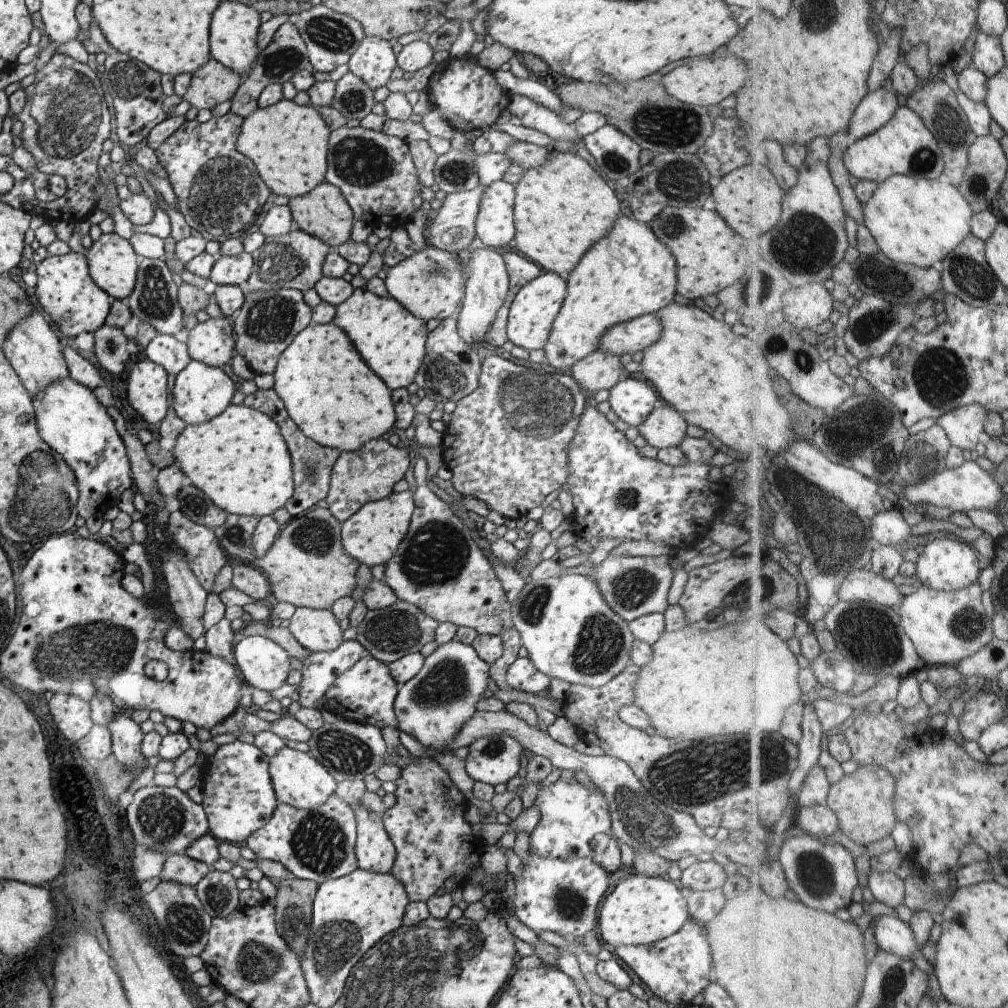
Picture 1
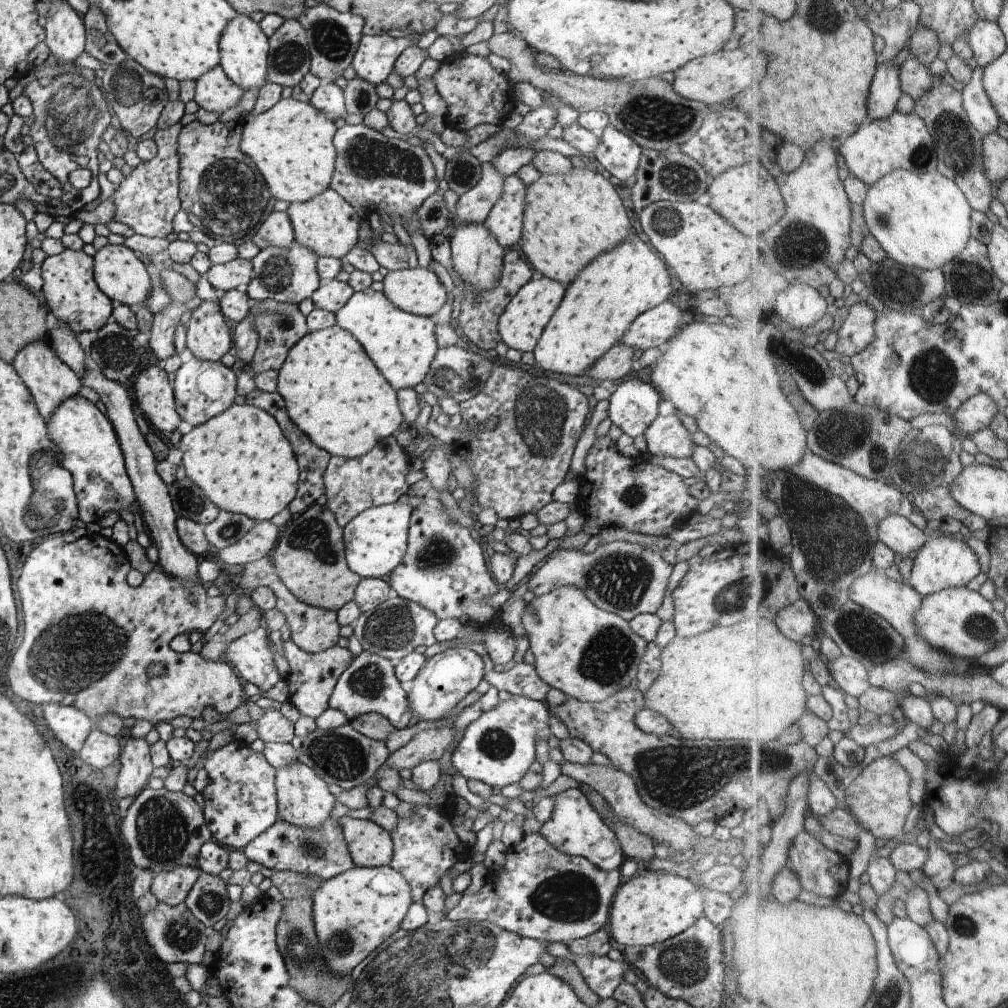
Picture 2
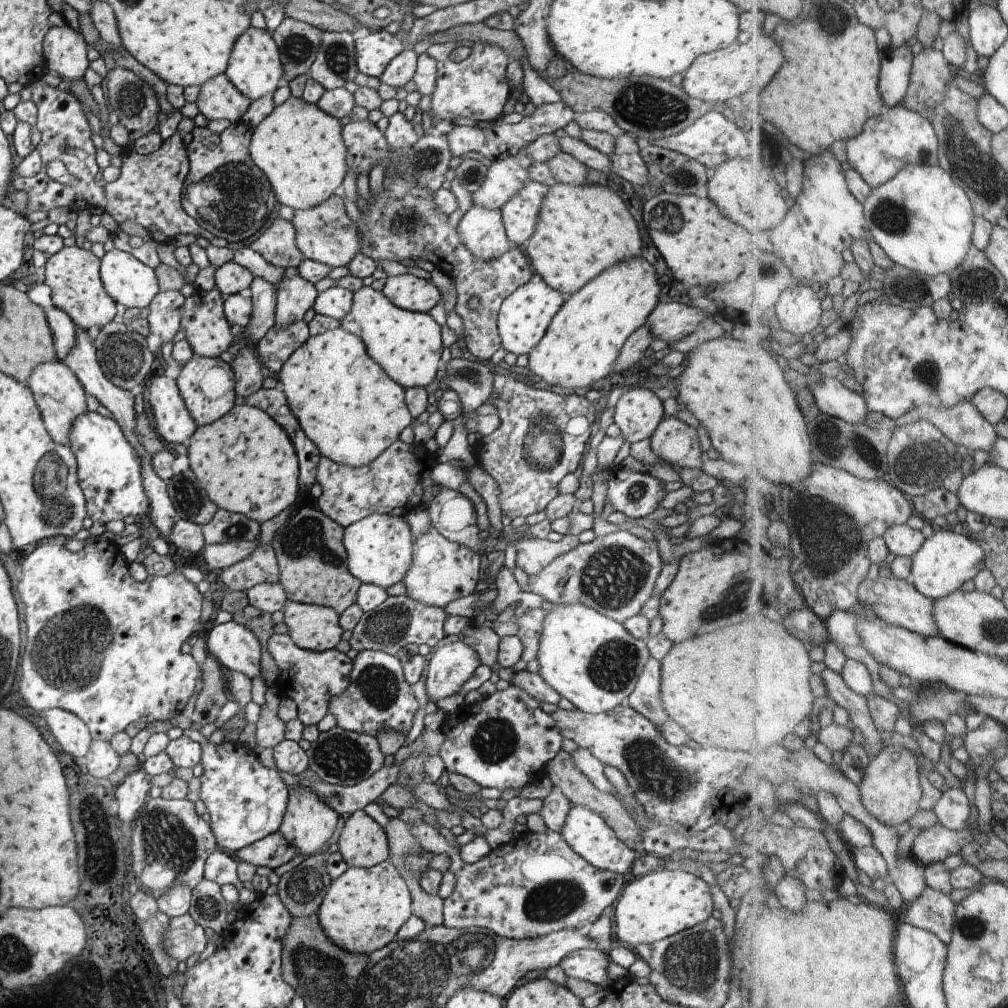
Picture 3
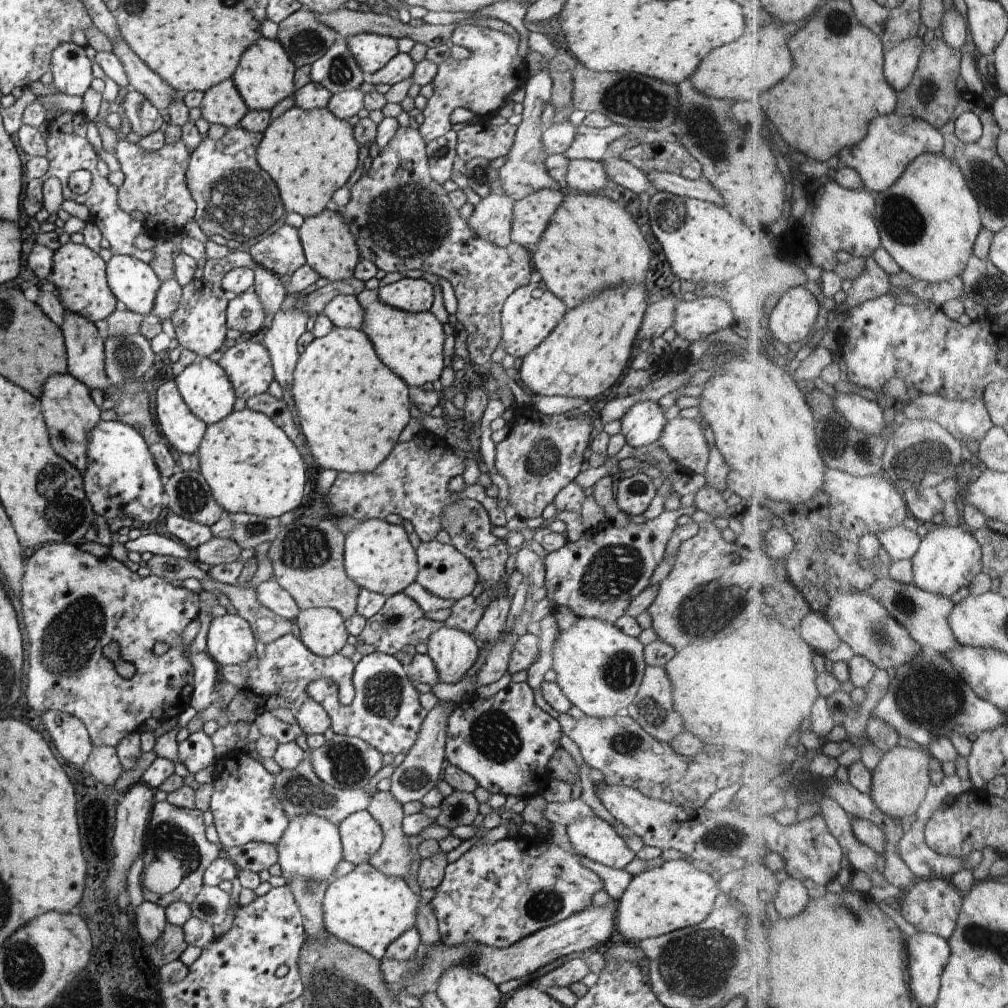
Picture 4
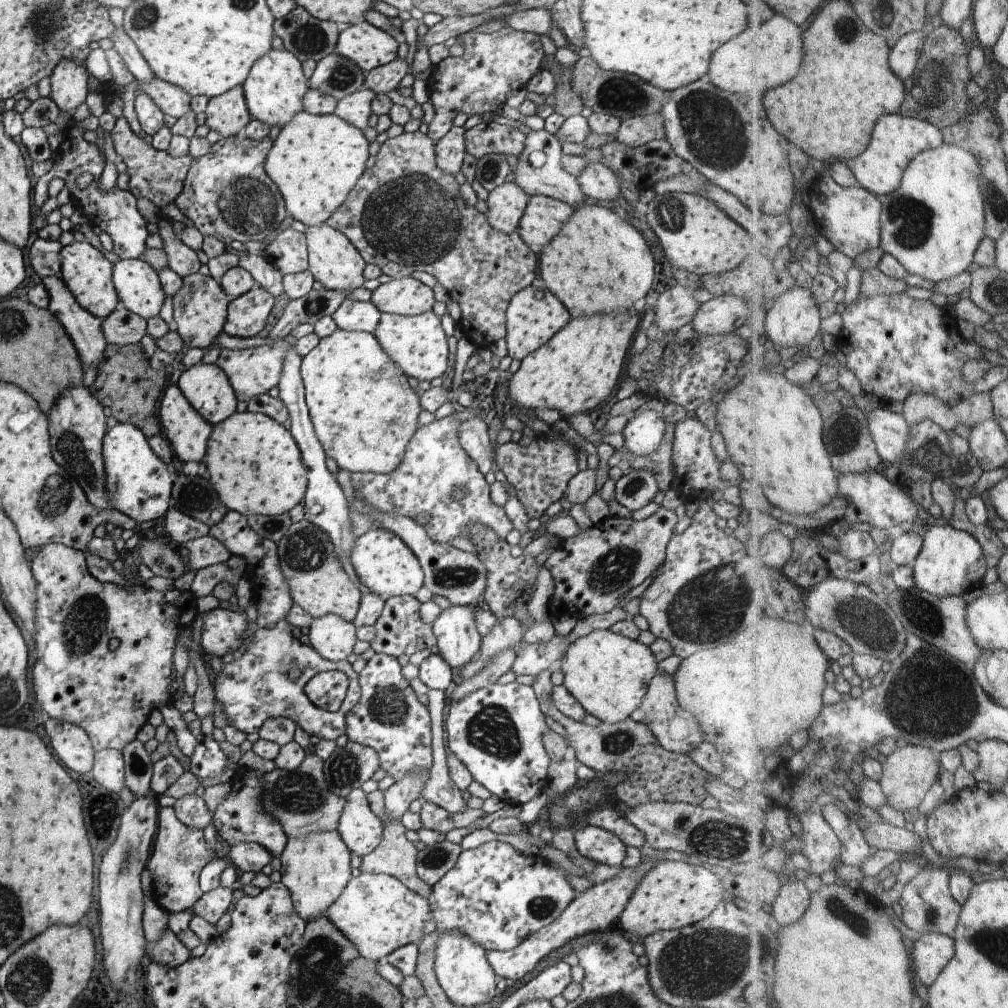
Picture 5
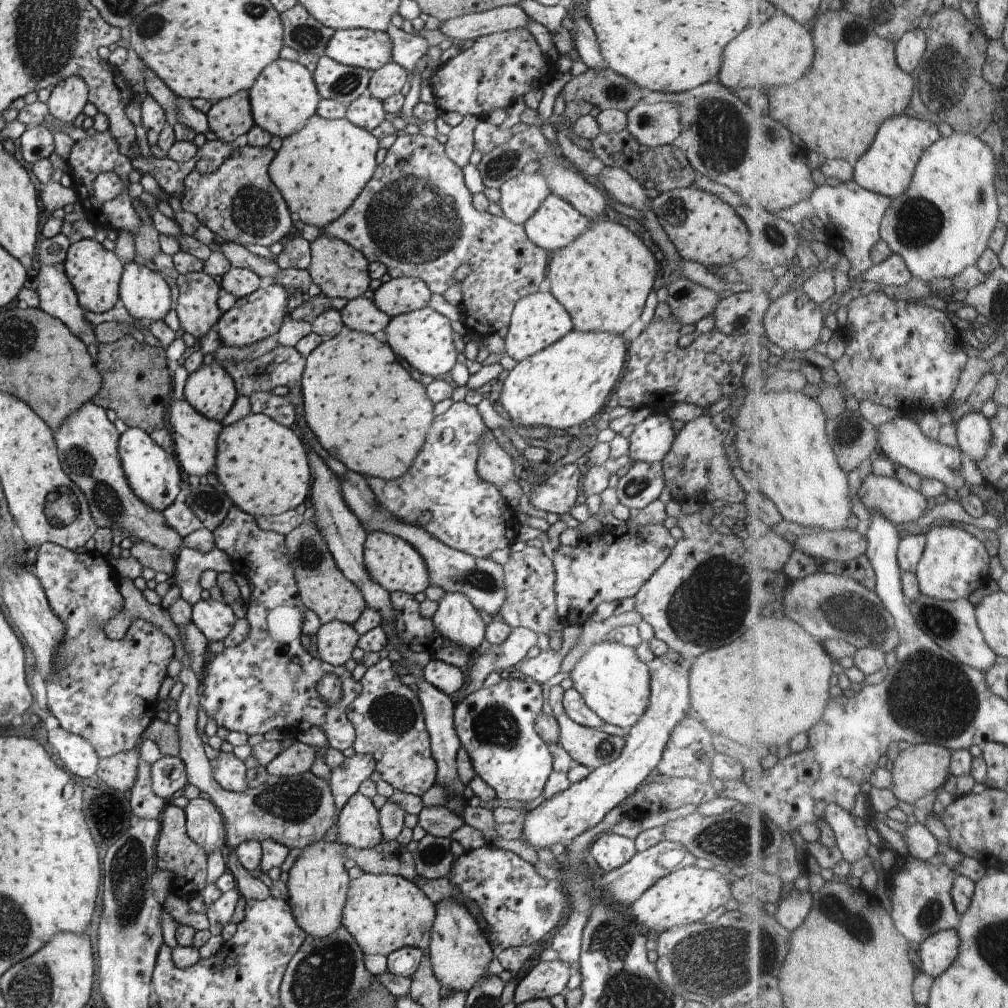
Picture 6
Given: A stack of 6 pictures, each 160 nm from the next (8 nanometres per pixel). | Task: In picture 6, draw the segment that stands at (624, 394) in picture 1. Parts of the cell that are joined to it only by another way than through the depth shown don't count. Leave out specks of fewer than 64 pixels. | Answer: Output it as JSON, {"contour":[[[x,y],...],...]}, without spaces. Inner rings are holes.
{"contour":[[[657,411],[629,431],[629,454],[626,459],[645,463],[662,462],[674,439],[672,420],[665,412]]]}

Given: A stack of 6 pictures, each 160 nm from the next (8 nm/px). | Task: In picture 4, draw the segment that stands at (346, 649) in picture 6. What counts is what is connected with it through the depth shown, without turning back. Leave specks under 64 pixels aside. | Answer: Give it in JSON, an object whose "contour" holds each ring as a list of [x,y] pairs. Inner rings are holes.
{"contour":[[[330,607],[300,609],[295,616],[300,640],[314,654],[329,657],[340,653],[348,640],[342,615]]]}

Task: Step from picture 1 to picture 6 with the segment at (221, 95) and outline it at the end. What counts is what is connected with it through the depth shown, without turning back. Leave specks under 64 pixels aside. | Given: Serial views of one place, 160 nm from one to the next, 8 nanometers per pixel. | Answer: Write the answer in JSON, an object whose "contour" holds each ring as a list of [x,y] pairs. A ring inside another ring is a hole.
{"contour":[[[241,90],[216,101],[207,112],[209,130],[222,142],[231,143],[246,134],[254,125],[249,92]]]}

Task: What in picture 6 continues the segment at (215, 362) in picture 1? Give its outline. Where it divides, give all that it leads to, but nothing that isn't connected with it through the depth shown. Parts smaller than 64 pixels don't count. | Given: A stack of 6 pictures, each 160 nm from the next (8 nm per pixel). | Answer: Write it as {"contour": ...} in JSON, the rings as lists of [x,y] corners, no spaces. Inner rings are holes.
{"contour":[[[186,273],[177,278],[179,286],[176,312],[182,330],[199,341],[217,324],[223,310],[217,305],[221,285],[209,274]]]}

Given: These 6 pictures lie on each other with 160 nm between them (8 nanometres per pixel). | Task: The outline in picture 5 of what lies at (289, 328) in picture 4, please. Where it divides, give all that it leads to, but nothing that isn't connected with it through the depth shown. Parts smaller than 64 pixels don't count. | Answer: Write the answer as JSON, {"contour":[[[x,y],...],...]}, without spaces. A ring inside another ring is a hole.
{"contour":[[[222,331],[217,336],[214,346],[220,349],[247,349],[248,347],[273,345],[280,340],[284,340],[289,345],[289,349],[283,360],[281,375],[277,386],[279,388],[279,399],[286,405],[289,414],[288,429],[292,433],[296,444],[299,446],[302,462],[304,463],[304,468],[306,468],[307,491],[302,502],[305,512],[304,519],[319,526],[324,532],[329,534],[339,558],[349,558],[349,554],[357,538],[353,536],[351,532],[351,523],[348,518],[348,500],[346,500],[344,491],[342,491],[342,487],[336,480],[336,476],[330,473],[326,467],[327,456],[322,446],[320,446],[320,441],[317,439],[309,417],[309,410],[305,403],[305,388],[301,377],[302,357],[295,348],[296,339],[292,338],[291,334],[286,335],[283,339],[273,339],[269,336],[263,338],[258,336],[240,338],[230,336],[228,333]]]}

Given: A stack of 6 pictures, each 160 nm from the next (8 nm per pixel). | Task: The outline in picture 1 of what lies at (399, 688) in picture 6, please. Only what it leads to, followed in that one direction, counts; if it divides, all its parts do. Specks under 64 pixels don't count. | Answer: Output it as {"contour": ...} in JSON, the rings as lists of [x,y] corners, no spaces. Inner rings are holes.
{"contour":[[[372,655],[364,656],[348,670],[338,675],[338,678],[326,691],[325,710],[332,712],[340,719],[363,719],[378,728],[386,726],[397,727],[394,701],[398,692],[395,678],[392,678],[389,666]]]}

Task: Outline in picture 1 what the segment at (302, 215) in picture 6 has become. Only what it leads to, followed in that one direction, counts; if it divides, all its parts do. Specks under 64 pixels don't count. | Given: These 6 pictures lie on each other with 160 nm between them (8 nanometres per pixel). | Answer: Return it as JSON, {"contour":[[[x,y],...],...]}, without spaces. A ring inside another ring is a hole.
{"contour":[[[282,99],[269,107],[260,107],[249,114],[240,127],[236,150],[247,156],[256,165],[258,174],[275,195],[299,197],[308,194],[325,180],[328,168],[330,128],[322,119],[322,111],[312,106],[300,106],[292,100]]]}

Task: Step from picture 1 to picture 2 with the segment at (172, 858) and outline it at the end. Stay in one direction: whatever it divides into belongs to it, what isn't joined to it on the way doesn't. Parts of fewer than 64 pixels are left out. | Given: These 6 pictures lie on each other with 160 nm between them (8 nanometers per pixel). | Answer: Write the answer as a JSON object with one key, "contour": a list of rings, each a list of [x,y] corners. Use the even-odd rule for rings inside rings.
{"contour":[[[176,866],[172,870],[163,870],[155,874],[152,880],[152,892],[159,902],[169,905],[180,904],[188,896],[197,878],[202,874],[199,867]]]}

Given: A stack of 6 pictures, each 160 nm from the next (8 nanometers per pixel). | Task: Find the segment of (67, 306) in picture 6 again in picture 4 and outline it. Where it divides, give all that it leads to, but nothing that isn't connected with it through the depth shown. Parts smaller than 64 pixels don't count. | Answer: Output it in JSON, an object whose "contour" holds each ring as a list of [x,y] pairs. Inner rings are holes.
{"contour":[[[66,310],[61,329],[67,350],[67,372],[74,376],[76,380],[83,382],[90,391],[102,390],[106,393],[113,385],[105,371],[104,337],[98,334],[93,322],[68,310]]]}

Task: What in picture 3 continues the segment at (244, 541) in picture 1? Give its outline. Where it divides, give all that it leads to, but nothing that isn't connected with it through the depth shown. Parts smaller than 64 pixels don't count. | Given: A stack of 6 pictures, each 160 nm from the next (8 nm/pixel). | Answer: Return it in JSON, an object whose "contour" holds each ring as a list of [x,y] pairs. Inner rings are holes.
{"contour":[[[218,509],[202,530],[206,545],[238,543],[258,539],[260,524],[243,514]]]}

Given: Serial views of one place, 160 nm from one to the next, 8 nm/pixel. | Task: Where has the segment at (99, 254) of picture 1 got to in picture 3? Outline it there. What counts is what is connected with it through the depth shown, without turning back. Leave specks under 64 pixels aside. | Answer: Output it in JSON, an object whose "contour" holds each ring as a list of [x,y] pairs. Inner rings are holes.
{"contour":[[[120,249],[105,252],[100,259],[100,278],[106,292],[126,309],[148,307],[161,291],[155,269]]]}

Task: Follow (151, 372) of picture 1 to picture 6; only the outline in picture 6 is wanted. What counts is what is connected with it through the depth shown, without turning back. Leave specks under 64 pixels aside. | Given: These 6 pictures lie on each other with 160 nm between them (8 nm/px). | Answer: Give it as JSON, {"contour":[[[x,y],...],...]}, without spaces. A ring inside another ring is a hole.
{"contour":[[[185,399],[173,400],[166,418],[175,442],[174,455],[179,466],[182,466],[189,476],[196,474],[204,481],[206,475],[215,468],[217,438],[222,430],[222,423],[206,418]]]}

